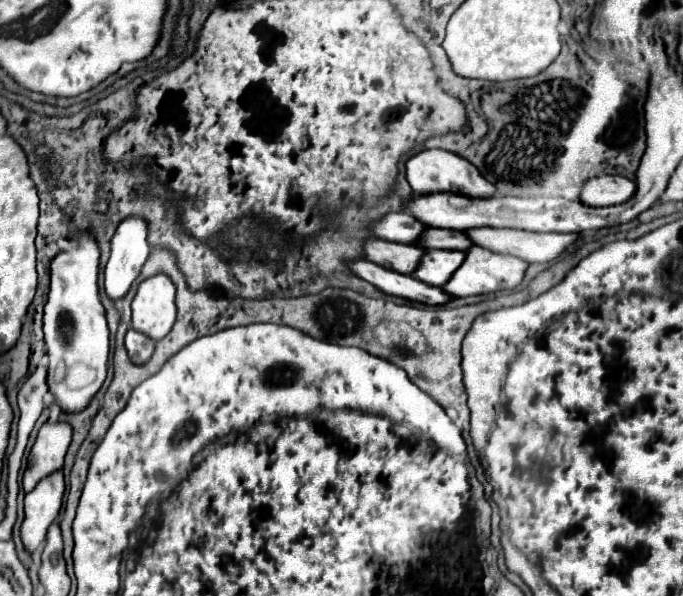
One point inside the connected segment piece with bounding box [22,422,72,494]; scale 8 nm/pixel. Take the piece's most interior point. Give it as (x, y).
(47, 455)

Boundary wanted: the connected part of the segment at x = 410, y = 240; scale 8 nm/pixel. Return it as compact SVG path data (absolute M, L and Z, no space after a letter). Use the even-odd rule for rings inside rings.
M408 212L386 214L382 220L372 224L372 230L376 232L378 238L398 244L418 244L426 228L428 228L426 224L422 224Z

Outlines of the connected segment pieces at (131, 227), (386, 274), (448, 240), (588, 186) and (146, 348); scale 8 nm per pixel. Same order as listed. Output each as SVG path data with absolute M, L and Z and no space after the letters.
M130 216L118 226L112 238L112 254L104 268L104 292L112 302L124 298L132 282L140 276L150 254L146 232L148 224L140 216Z
M356 260L356 264L352 264L352 270L356 276L374 284L376 288L380 288L386 294L402 296L402 298L416 300L416 302L422 302L428 306L442 306L454 298L444 288L430 286L414 276L392 272L374 262L368 262L368 260Z
M430 228L428 236L424 236L424 244L418 244L426 250L430 248L444 248L444 250L468 250L472 246L472 240L466 232L458 230L442 230L442 228Z
M598 176L584 182L580 200L586 206L614 206L622 204L636 192L636 184L622 176Z
M130 332L126 334L126 350L128 350L128 356L134 364L146 364L154 352L154 342L148 340L146 336L140 336L140 332Z

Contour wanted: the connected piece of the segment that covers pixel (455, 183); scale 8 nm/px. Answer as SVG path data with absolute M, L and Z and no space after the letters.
M424 150L412 156L406 164L406 178L416 196L426 196L436 192L454 192L454 194L472 196L472 198L492 198L496 192L496 188L488 180L484 180L484 176L480 176L474 164L444 150Z

